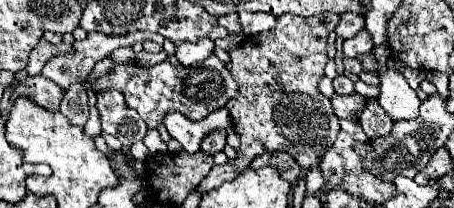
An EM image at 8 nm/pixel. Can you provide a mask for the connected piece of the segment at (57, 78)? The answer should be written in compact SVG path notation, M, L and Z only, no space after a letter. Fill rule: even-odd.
M98 31L88 33L84 40L74 42L74 51L68 53L68 55L60 55L60 57L50 59L50 61L44 65L42 75L44 75L46 79L54 81L54 83L56 83L58 87L62 87L62 89L68 89L72 83L80 83L80 85L82 85L82 81L86 79L86 75L90 75L90 71L92 71L92 67L94 67L94 63L96 63L98 59L108 57L108 55L110 55L114 49L118 49L118 47L132 47L134 43L144 41L144 39L154 39L154 41L160 43L160 45L162 45L162 41L164 41L162 35L148 33L148 31L134 31L134 33L128 33L128 35L104 35L104 33L98 33Z

